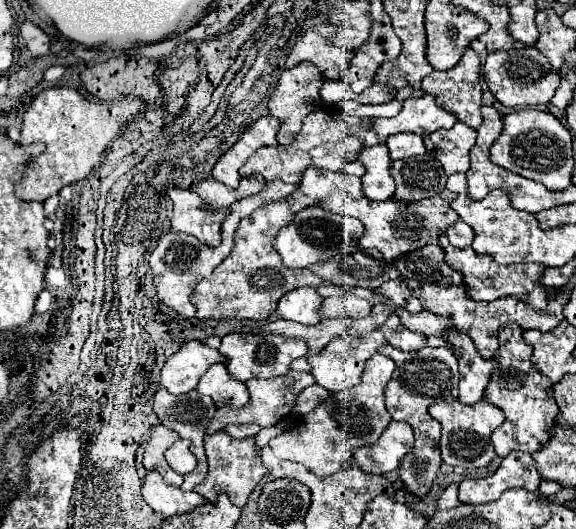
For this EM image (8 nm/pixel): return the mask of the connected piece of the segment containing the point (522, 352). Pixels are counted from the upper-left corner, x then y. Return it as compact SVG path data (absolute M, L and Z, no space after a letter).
M504 323L500 327L498 333L500 349L494 353L498 369L492 373L490 383L484 391L484 401L500 407L506 415L502 427L492 433L492 445L498 457L506 457L510 451L524 451L524 453L538 451L550 439L548 429L554 425L554 419L558 415L558 407L550 395L552 383L530 361L532 349L524 341L522 333L524 331L518 323Z

